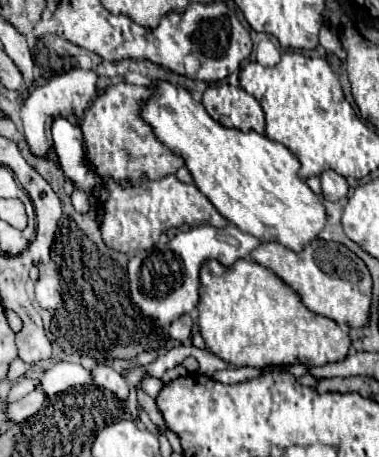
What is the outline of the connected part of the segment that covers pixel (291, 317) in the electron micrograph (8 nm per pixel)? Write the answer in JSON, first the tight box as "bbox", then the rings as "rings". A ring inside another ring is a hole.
{"bbox":[200,260,350,366],"rings":[[[208,260],[200,270],[200,284],[200,334],[206,348],[230,366],[324,366],[348,356],[350,336],[334,320],[308,310],[296,290],[256,262],[238,260],[226,268]]]}

